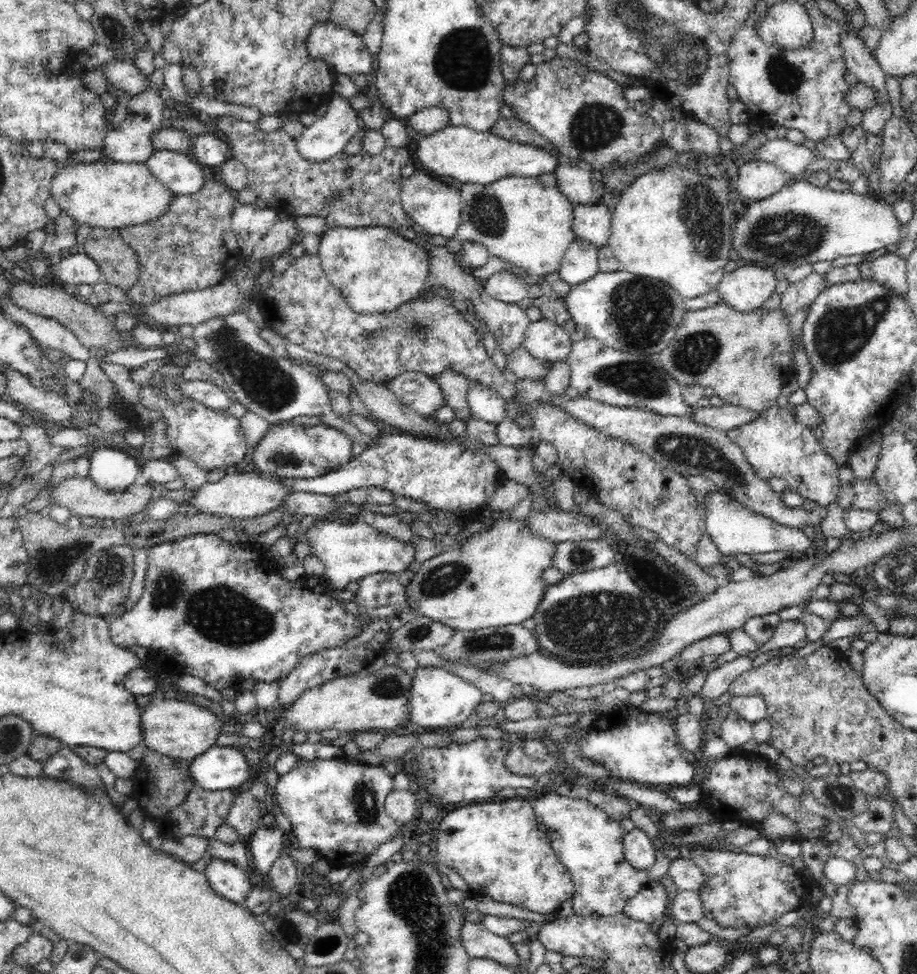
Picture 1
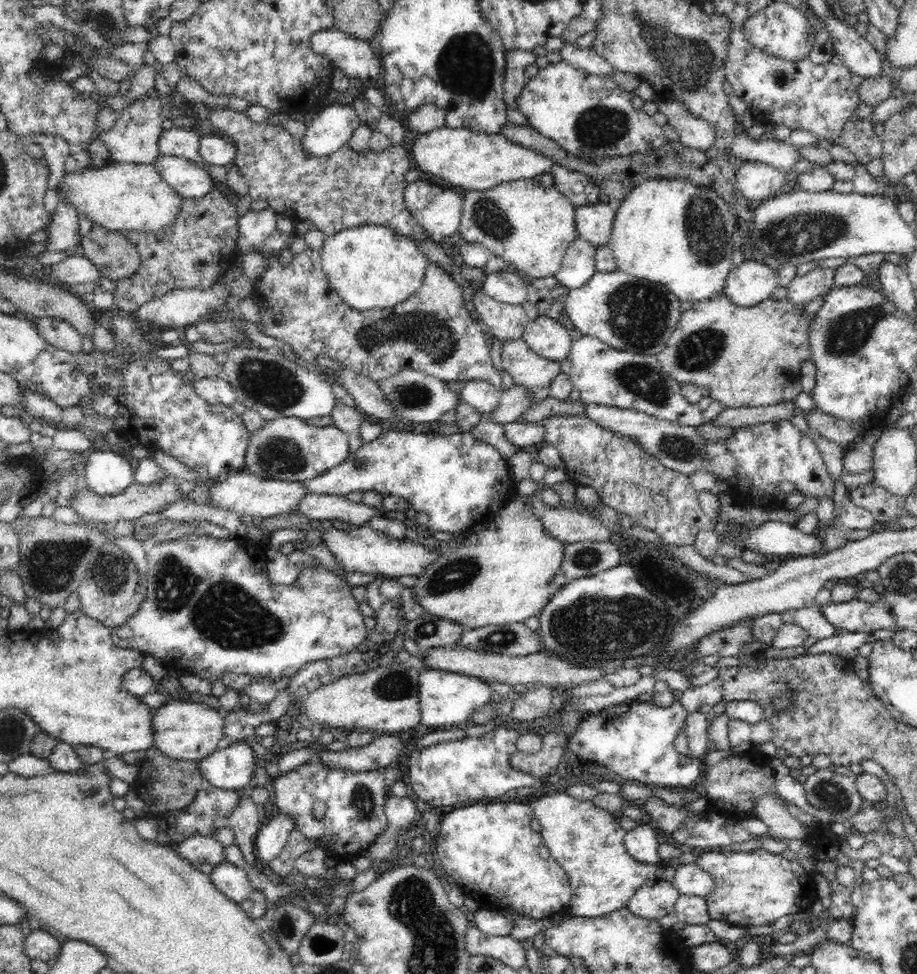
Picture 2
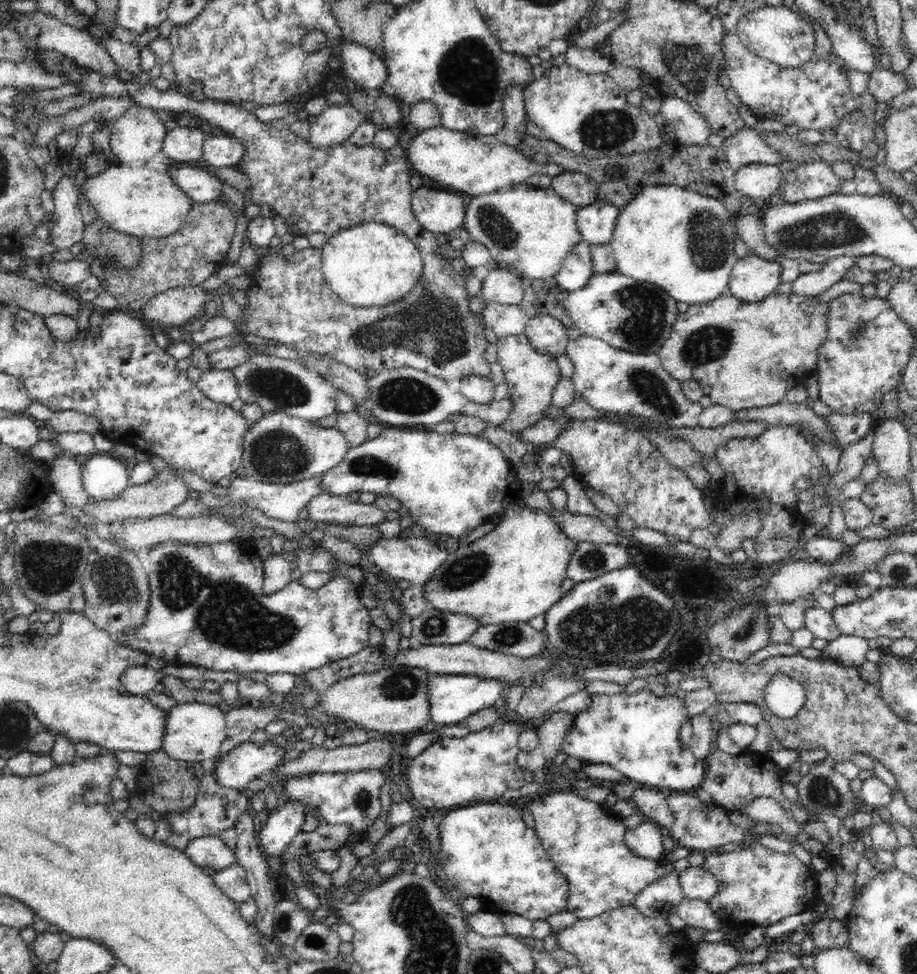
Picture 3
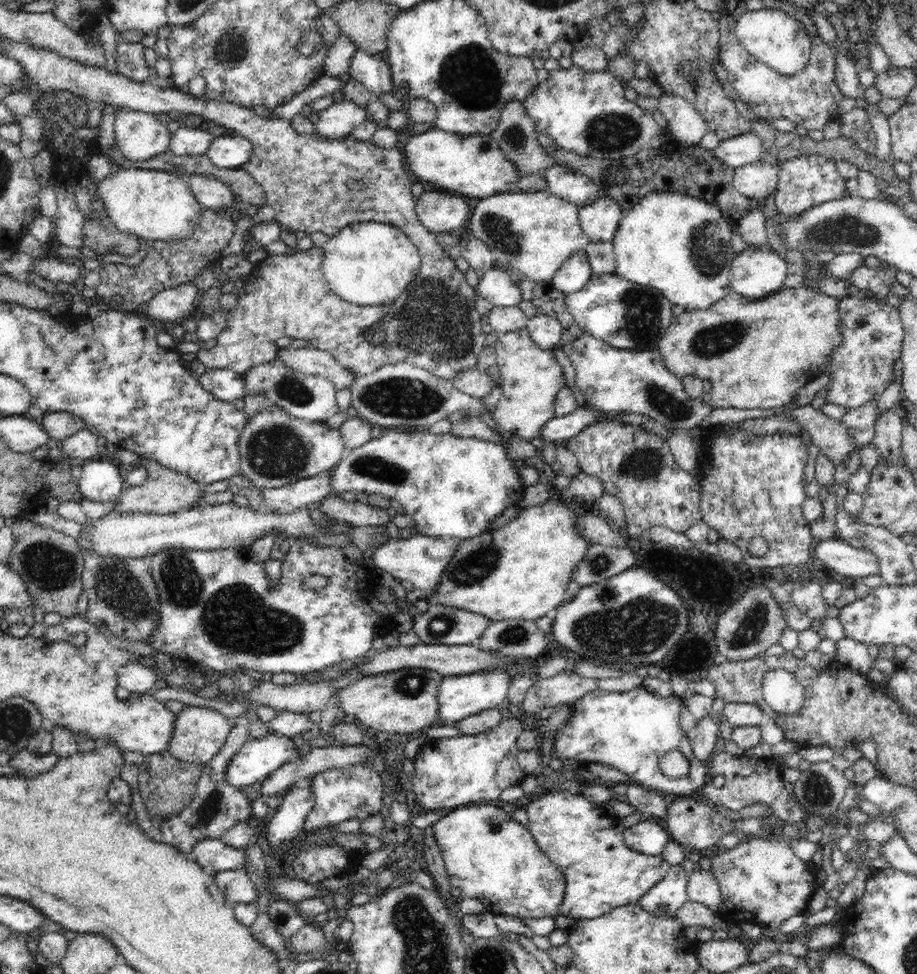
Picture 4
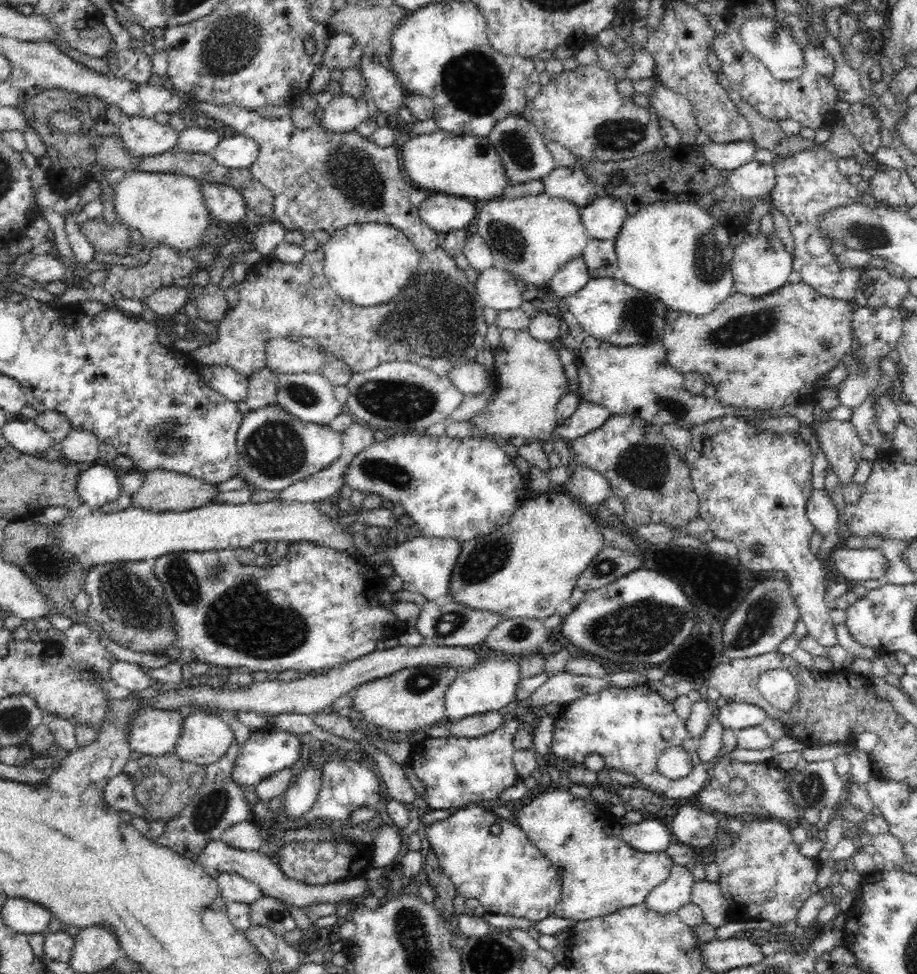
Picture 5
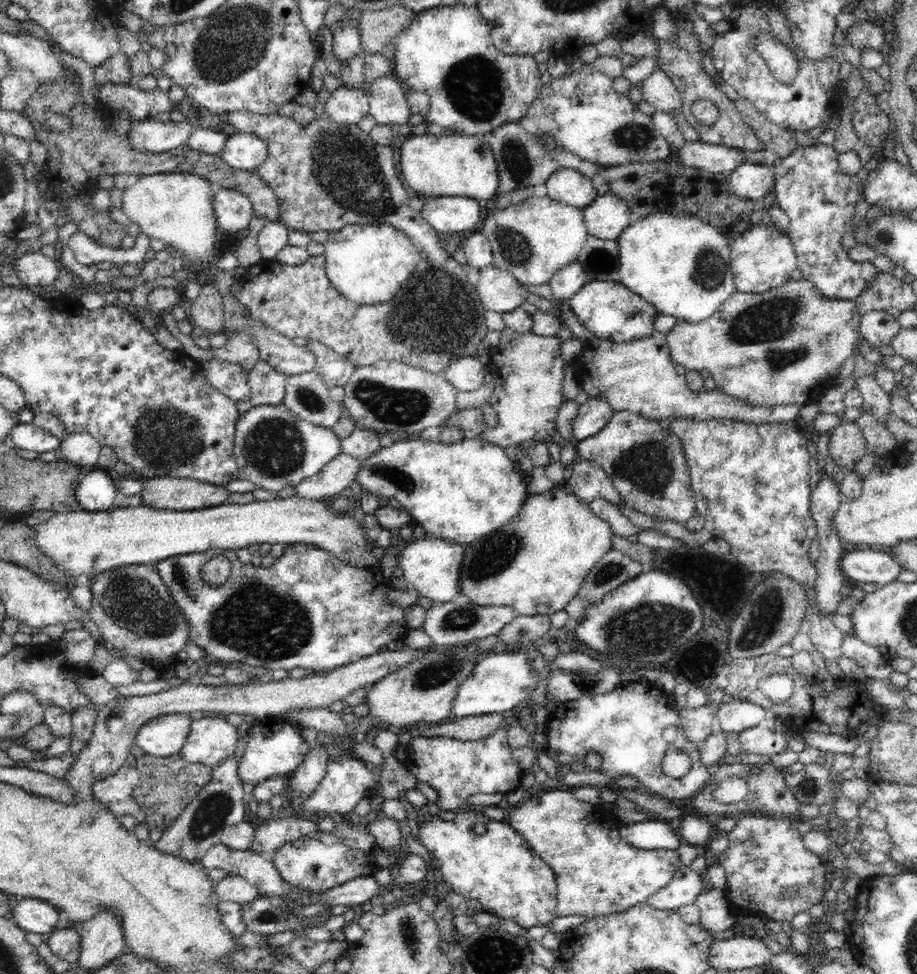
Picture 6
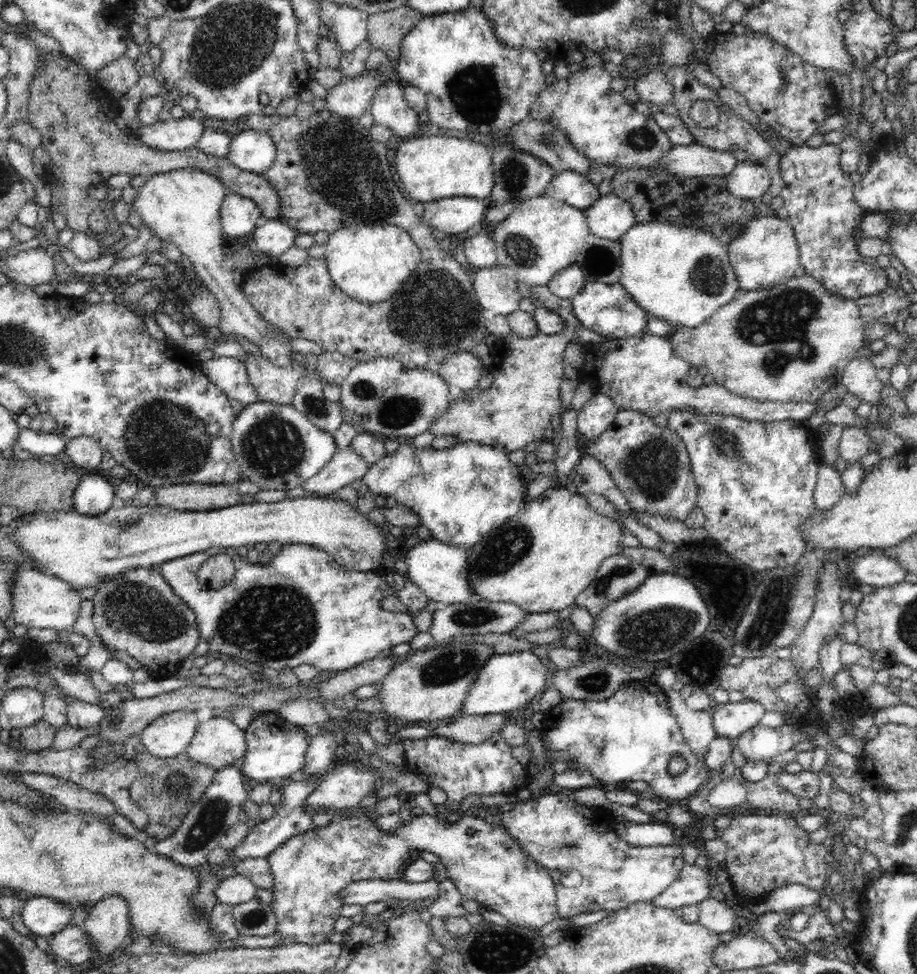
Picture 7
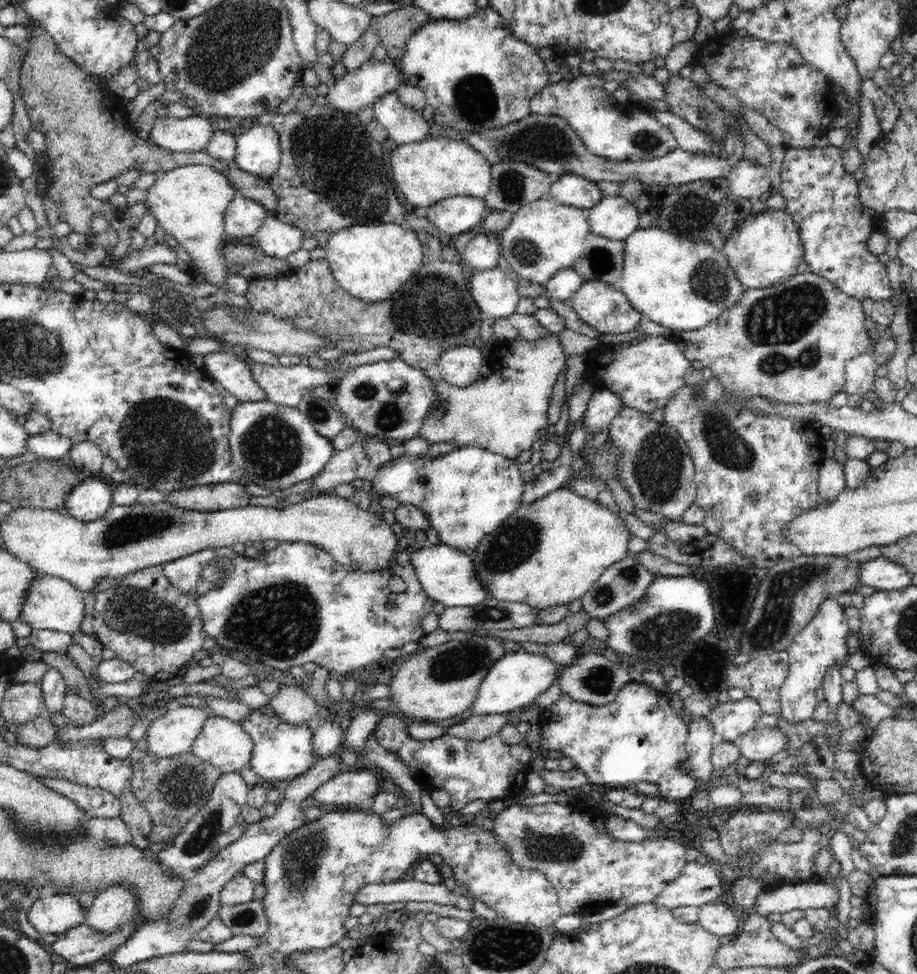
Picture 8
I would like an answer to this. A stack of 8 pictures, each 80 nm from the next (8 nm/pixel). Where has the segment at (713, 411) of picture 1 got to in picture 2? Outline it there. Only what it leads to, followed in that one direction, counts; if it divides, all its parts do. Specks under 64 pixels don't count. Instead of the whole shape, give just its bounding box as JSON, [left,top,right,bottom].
[704,401,796,428]

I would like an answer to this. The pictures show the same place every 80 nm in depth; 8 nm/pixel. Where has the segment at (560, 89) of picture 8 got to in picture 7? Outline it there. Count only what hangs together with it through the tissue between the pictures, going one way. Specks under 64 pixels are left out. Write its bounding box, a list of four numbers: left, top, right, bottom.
[529,66,673,169]

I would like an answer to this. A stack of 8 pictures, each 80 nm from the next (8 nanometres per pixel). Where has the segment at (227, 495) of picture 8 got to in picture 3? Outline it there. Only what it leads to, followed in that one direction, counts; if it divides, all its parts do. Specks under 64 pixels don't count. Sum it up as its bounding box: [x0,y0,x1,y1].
[83,470,190,524]

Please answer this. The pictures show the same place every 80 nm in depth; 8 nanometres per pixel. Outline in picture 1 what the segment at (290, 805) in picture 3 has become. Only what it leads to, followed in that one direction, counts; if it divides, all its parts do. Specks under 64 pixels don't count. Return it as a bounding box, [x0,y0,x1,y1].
[248,825,286,876]

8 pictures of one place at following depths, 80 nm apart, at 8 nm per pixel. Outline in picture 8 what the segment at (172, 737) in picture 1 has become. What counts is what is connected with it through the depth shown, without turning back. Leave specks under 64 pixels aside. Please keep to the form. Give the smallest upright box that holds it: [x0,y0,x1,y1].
[191,716,252,774]

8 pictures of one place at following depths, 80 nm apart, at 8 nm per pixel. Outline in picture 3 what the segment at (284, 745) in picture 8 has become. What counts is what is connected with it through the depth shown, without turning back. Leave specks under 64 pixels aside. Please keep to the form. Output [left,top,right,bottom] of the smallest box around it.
[214,737,285,792]

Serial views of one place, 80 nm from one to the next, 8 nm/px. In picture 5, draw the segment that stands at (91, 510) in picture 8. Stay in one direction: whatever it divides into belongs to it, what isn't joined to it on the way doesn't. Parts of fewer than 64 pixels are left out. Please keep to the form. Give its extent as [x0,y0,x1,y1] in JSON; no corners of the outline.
[77,461,122,510]

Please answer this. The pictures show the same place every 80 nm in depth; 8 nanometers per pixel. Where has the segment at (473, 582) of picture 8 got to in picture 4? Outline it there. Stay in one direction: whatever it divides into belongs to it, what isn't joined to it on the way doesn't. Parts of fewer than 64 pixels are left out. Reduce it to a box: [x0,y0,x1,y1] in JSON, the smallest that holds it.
[369,532,459,597]

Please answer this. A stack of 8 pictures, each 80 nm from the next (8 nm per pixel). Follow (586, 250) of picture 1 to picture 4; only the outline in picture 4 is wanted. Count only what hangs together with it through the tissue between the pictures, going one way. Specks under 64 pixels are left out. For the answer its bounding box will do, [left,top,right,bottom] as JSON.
[551,249,592,294]

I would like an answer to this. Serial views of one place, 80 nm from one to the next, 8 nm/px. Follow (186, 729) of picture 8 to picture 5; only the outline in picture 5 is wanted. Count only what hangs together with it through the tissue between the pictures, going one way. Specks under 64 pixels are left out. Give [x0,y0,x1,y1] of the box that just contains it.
[128,708,184,755]

